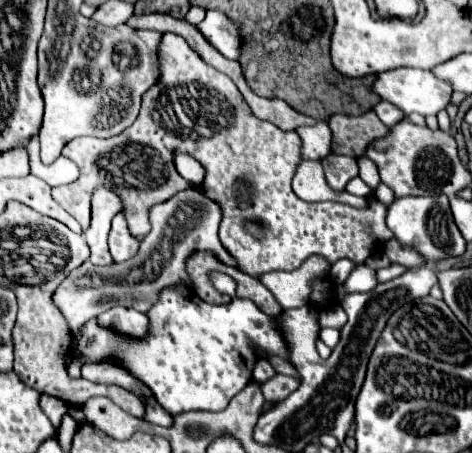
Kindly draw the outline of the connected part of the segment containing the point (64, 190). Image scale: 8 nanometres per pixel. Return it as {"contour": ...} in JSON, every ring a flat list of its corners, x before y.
{"contour":[[163,34,161,42,159,42,159,52,157,52,157,56,159,56,159,70,161,70,161,76,159,76,159,80,143,94,141,112,139,112,137,120,135,120,127,130,123,130,123,132,117,134,117,136,105,138,105,140,99,140,99,138,93,138,93,136,77,138,77,140,71,140,71,142,63,148,61,154,63,154,65,158,73,160,73,162,79,166,81,174,79,174,79,178,77,178,73,184,53,188,53,194,55,194,55,196,67,198,67,204,69,204,69,198,71,198,71,204,77,206,77,204,81,204,81,200,91,198,91,194,95,192,97,186,111,186,111,190,115,190,115,194,119,194,119,198,123,198,123,206,125,206,123,212,124,215,129,218,128,226,131,234,144,238,151,230,149,208,151,208,153,204,159,204,159,202,169,200,169,198,175,196,179,190,185,190,185,188,191,186,187,180,183,180,183,176,175,170,175,164,173,164,173,156,175,156,177,152,185,152,185,154,193,156,197,162,201,162,203,168,207,170,207,178,205,178,203,188,201,188,203,194,209,196,209,198,213,198,215,202,219,202,219,204,223,206,223,220,221,220,219,226,219,238,221,238,223,246,239,260,241,272,247,272,247,274,253,276,253,278,259,278,261,274,271,272,271,270,297,270,297,268,299,268,309,256,313,256,313,254,325,256,329,262,337,262,337,260,341,260,341,258,349,258,349,260,353,260,353,262,357,262,357,264,363,264,371,254,377,252,377,240,391,240,393,234,391,234,391,230,385,226,385,212,387,212,387,208,385,208,377,198,373,198,373,196,367,198,367,200,369,200,369,208,367,208,367,210,355,210,355,208,345,206,345,204,339,204,339,202,317,202,317,204,309,204,309,202,303,202,301,198,297,198,297,196,293,194,293,190,291,190,291,178,293,178,295,168,297,168,297,164,299,164,299,160,301,160,301,156,299,156,299,146,301,146,301,142,299,142,297,132,283,132,283,130,279,130,275,124,257,118,257,116,251,112,251,108,247,106,247,102,243,100,243,96,239,94,239,90,235,88,235,84,233,84,225,74,221,74,221,72,217,72,215,68,211,68,209,64,205,64,205,62,187,46,187,42,185,42,181,36,177,36,177,34]]}

